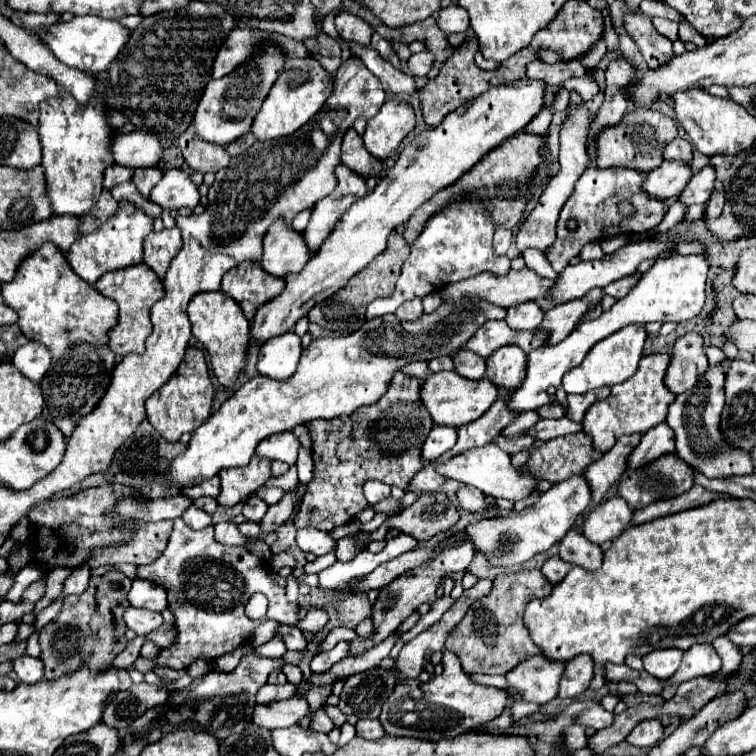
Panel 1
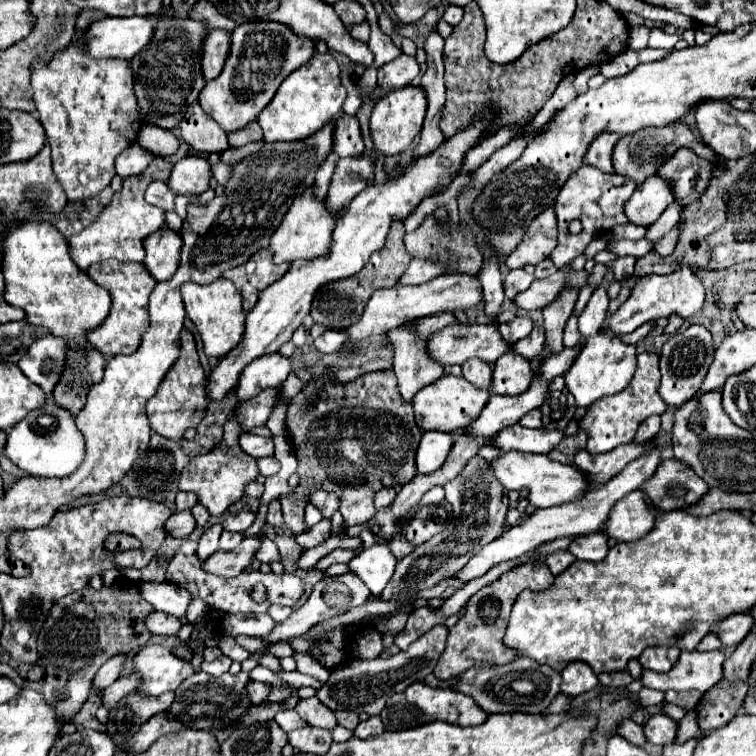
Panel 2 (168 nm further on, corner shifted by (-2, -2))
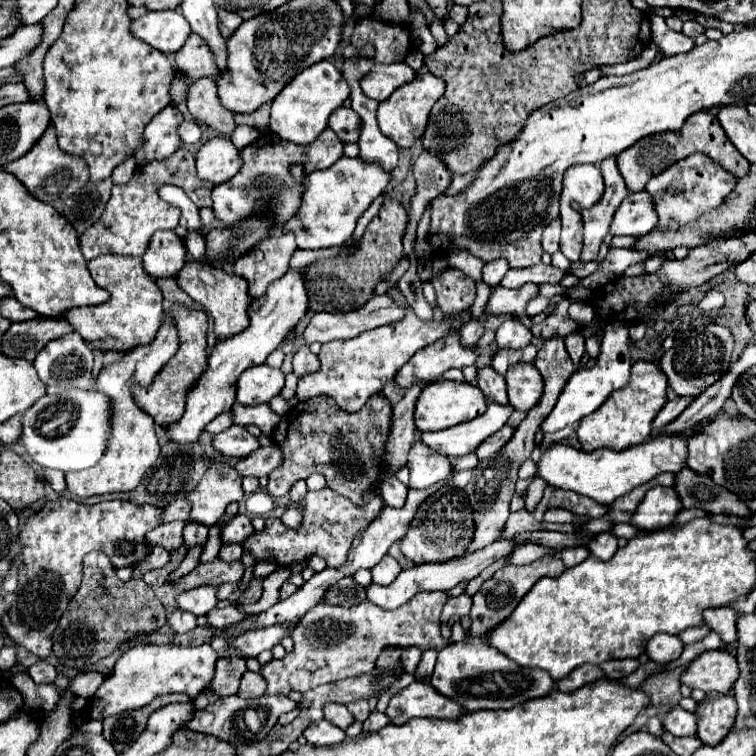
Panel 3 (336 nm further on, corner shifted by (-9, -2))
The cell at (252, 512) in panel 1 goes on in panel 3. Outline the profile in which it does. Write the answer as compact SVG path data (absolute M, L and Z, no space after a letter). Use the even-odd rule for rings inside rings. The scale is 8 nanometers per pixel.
M235 515L221 531L221 543L243 543L253 533L251 519L247 515Z

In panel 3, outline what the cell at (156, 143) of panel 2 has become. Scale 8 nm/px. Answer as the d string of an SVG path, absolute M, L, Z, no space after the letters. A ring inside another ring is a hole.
M185 121L185 123L181 123L181 127L179 127L179 137L181 137L181 141L187 143L187 145L199 143L201 135L203 135L203 131L201 131L201 127L199 127L195 121L189 121L189 123Z

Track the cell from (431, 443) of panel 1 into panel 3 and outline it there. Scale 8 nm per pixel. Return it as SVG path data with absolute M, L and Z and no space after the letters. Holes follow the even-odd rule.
M419 439L413 443L409 451L409 487L411 489L427 489L439 481L447 481L453 475L451 463L445 455L439 455L425 447Z

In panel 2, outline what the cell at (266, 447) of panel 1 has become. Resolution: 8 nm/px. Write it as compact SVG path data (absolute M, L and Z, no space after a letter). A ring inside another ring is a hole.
M254 433L240 435L240 447L244 453L248 453L254 459L274 455L274 439L272 437L260 437Z

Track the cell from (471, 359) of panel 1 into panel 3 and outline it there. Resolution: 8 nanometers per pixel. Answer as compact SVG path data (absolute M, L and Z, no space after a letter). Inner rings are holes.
M483 367L477 373L477 385L483 391L483 395L487 397L489 403L499 403L499 405L509 405L507 401L507 387L505 387L505 379L495 373L493 367Z

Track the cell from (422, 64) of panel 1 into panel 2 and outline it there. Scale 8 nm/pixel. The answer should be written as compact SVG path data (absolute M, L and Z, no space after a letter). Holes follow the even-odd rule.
M402 53L400 57L392 59L390 63L378 69L378 85L386 91L402 89L410 85L412 79L418 77L418 73L420 73L420 65L416 63L416 59Z

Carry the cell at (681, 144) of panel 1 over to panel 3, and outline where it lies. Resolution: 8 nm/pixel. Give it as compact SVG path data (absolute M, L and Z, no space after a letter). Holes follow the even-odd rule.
M693 153L687 159L677 161L661 175L649 179L649 183L645 187L645 191L653 199L653 207L659 217L655 229L669 231L675 225L685 227L685 225L697 221L703 213L719 209L725 203L725 199L729 197L729 193L735 189L735 185L737 185L737 177L727 173L721 165L713 163L703 153Z

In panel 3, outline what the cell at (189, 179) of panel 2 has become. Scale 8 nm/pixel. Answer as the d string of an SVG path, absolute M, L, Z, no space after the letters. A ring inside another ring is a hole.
M213 137L205 141L197 153L197 177L215 185L231 179L241 165L243 159L239 159L239 149L231 139Z

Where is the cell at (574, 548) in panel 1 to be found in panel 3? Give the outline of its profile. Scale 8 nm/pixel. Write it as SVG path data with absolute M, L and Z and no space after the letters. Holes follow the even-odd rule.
M605 531L605 533L599 533L595 539L591 539L587 547L591 555L599 559L611 559L617 551L617 537L611 531Z

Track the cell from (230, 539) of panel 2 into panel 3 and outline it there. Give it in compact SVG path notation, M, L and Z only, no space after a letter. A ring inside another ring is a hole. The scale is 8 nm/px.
M227 543L219 551L219 559L227 561L227 563L235 561L235 559L241 559L241 555L243 555L243 547L239 543Z

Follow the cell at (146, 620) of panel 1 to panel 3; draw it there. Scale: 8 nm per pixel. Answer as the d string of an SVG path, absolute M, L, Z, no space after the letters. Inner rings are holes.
M173 611L173 615L169 617L169 627L173 633L189 633L197 627L197 617L191 615L189 611Z

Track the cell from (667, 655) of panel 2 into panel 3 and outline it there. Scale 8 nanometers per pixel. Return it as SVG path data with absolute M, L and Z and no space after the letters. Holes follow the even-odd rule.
M659 633L649 639L645 651L647 651L649 659L653 659L657 663L669 663L669 661L679 659L679 655L683 653L683 643L675 635Z

